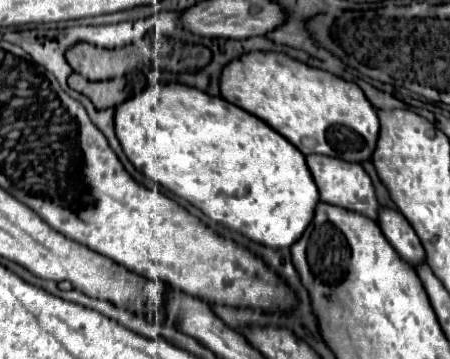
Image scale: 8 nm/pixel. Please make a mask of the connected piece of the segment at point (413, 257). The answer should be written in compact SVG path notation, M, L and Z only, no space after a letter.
M381 206L381 220L377 220L383 234L387 236L387 240L391 242L391 246L399 252L399 256L403 260L407 260L409 264L417 266L419 262L425 262L425 252L423 246L417 238L417 234L413 232L411 224L401 216L401 212Z

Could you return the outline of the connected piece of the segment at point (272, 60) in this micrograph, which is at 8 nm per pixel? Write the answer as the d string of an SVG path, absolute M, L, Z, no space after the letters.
M247 52L229 62L219 80L221 96L265 120L305 156L325 154L347 162L369 160L379 136L377 110L355 82L311 68L283 52Z

